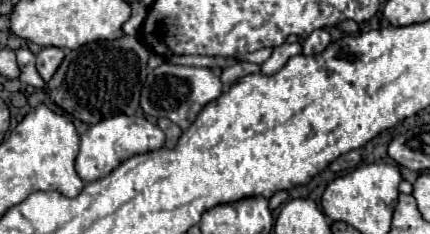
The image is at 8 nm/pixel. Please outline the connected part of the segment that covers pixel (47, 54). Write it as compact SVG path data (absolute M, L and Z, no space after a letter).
M43 47L41 53L37 55L37 71L39 75L49 81L53 77L53 73L57 71L57 67L63 61L63 49L57 47Z

